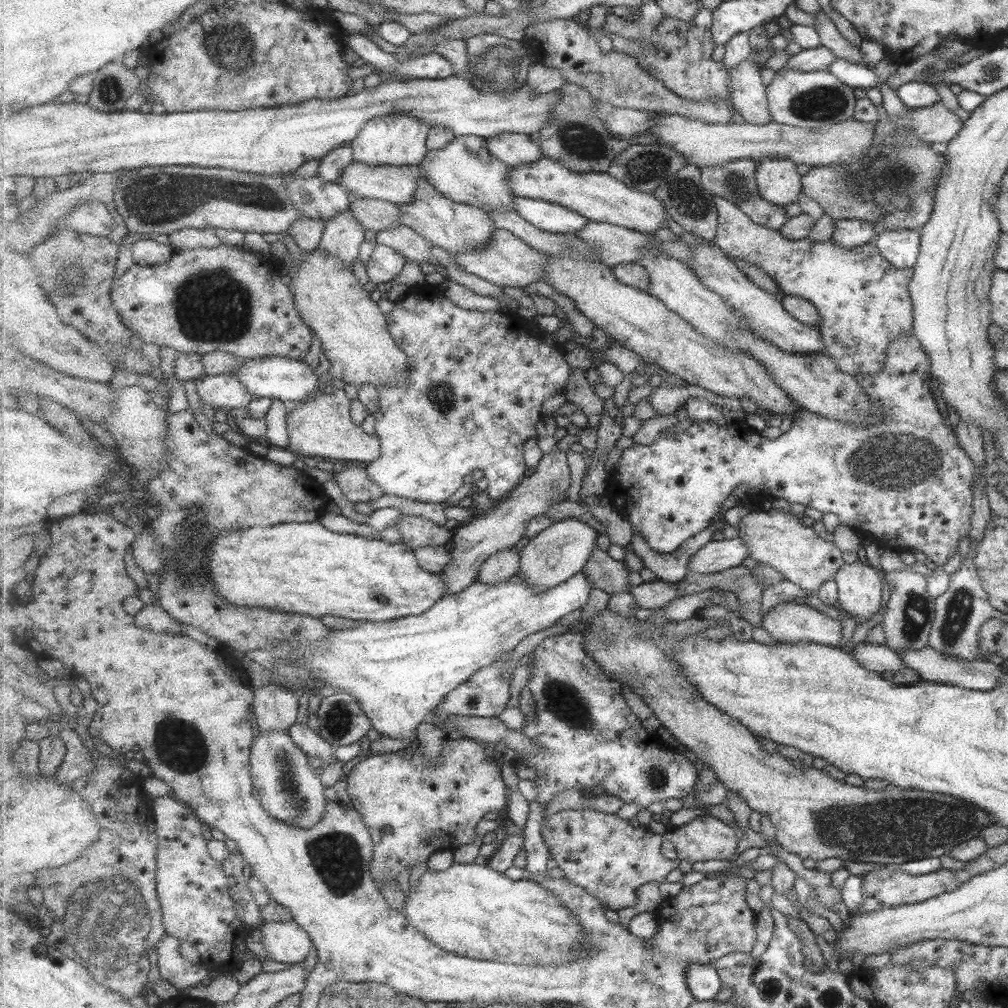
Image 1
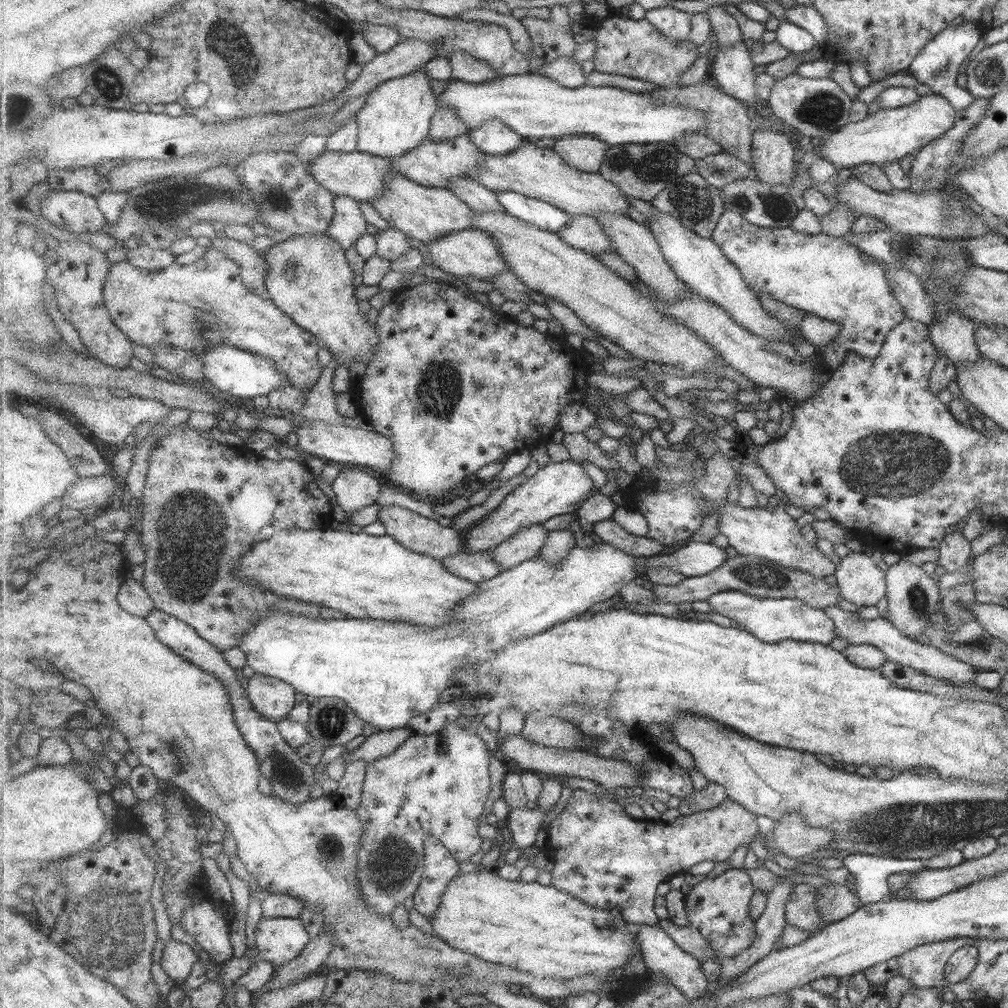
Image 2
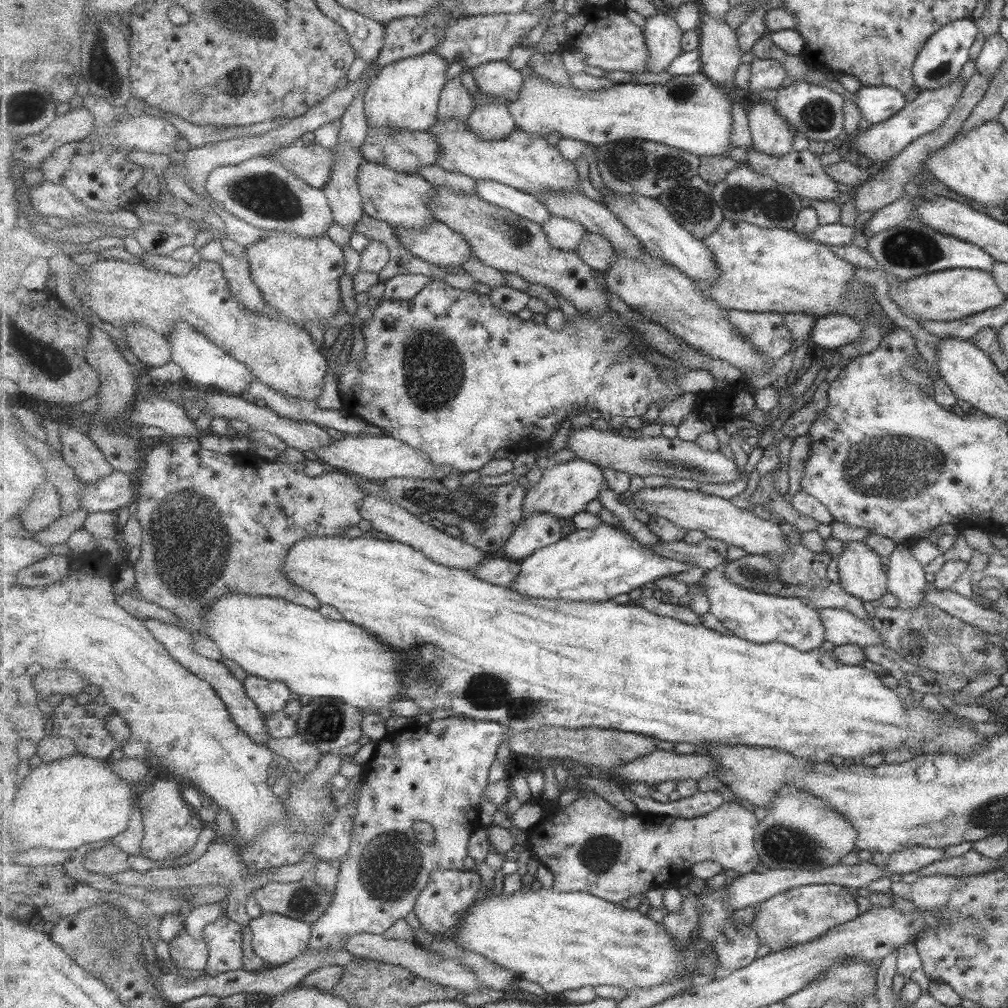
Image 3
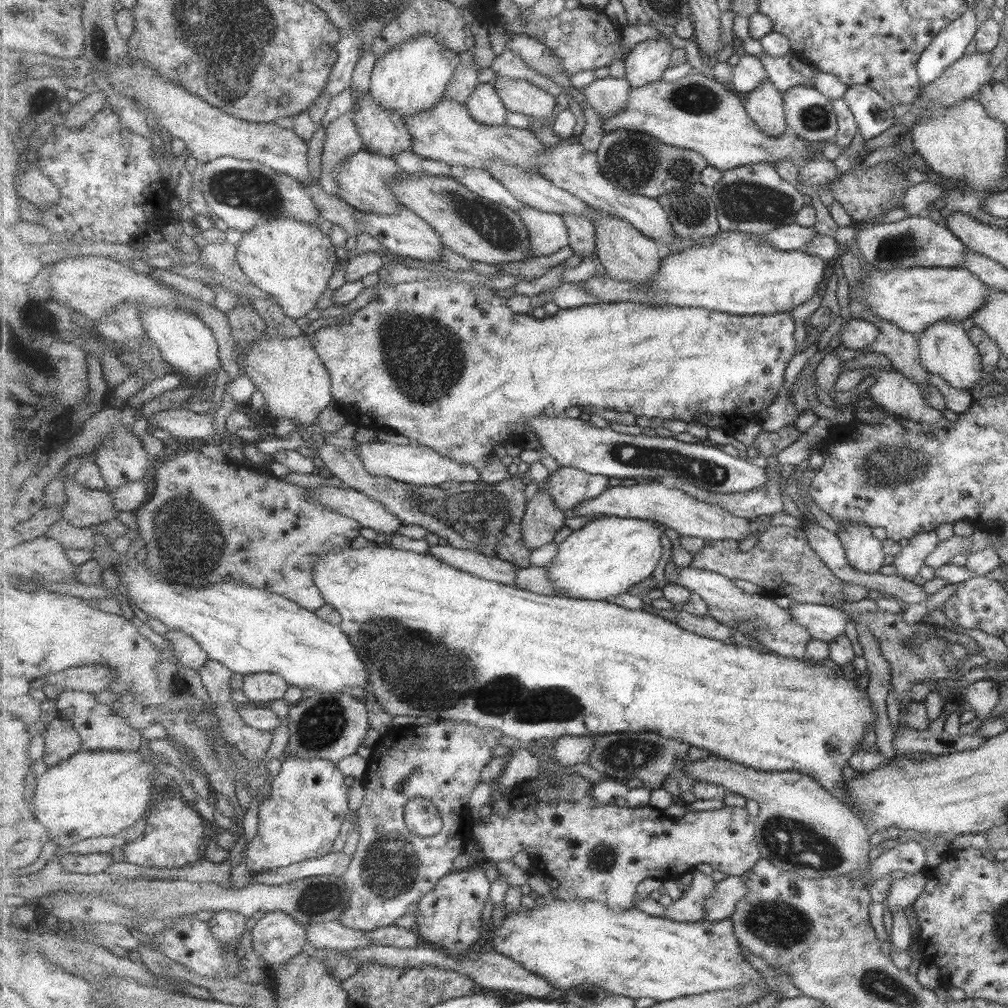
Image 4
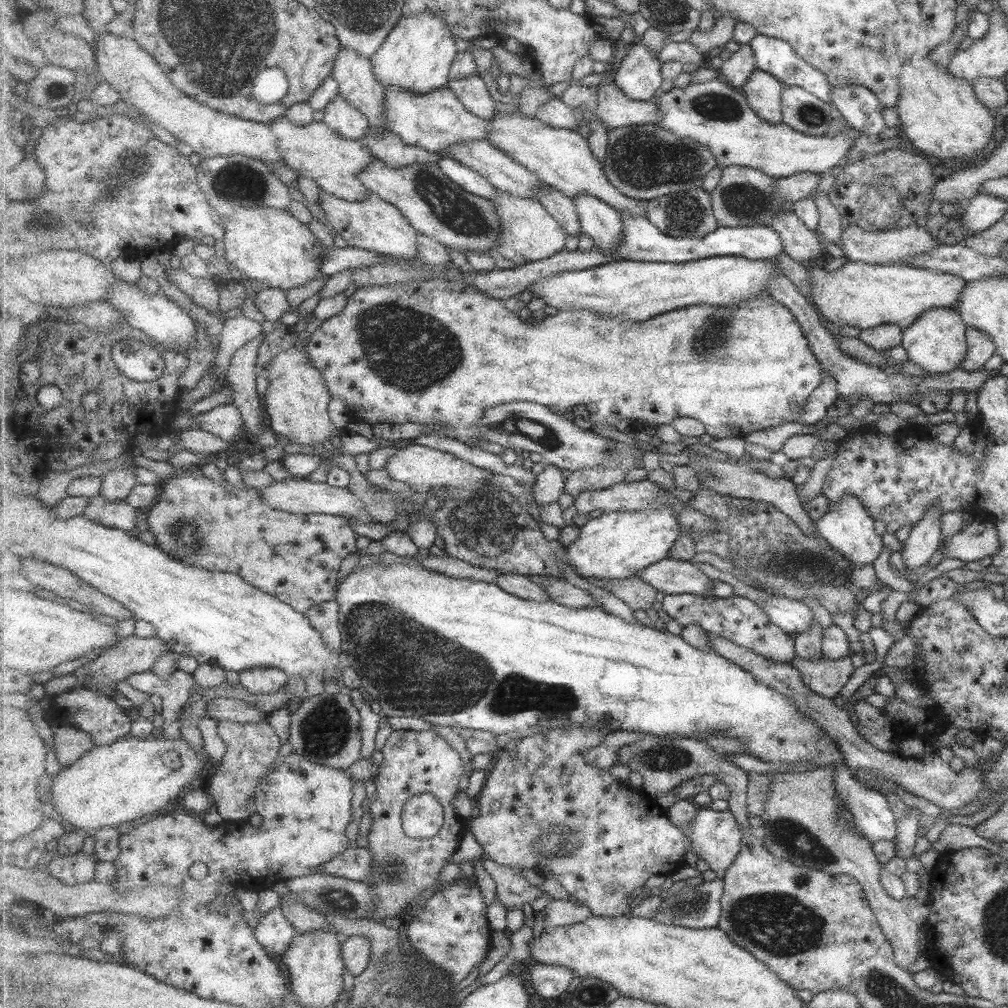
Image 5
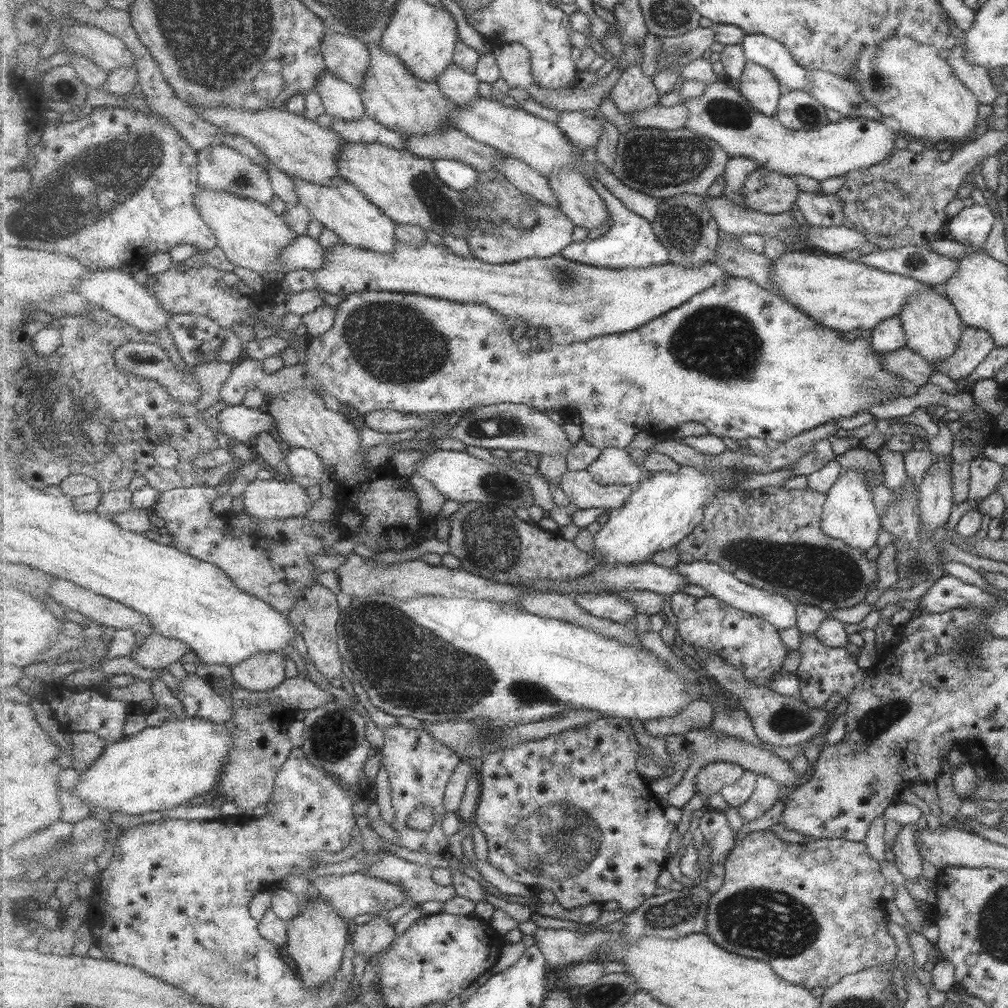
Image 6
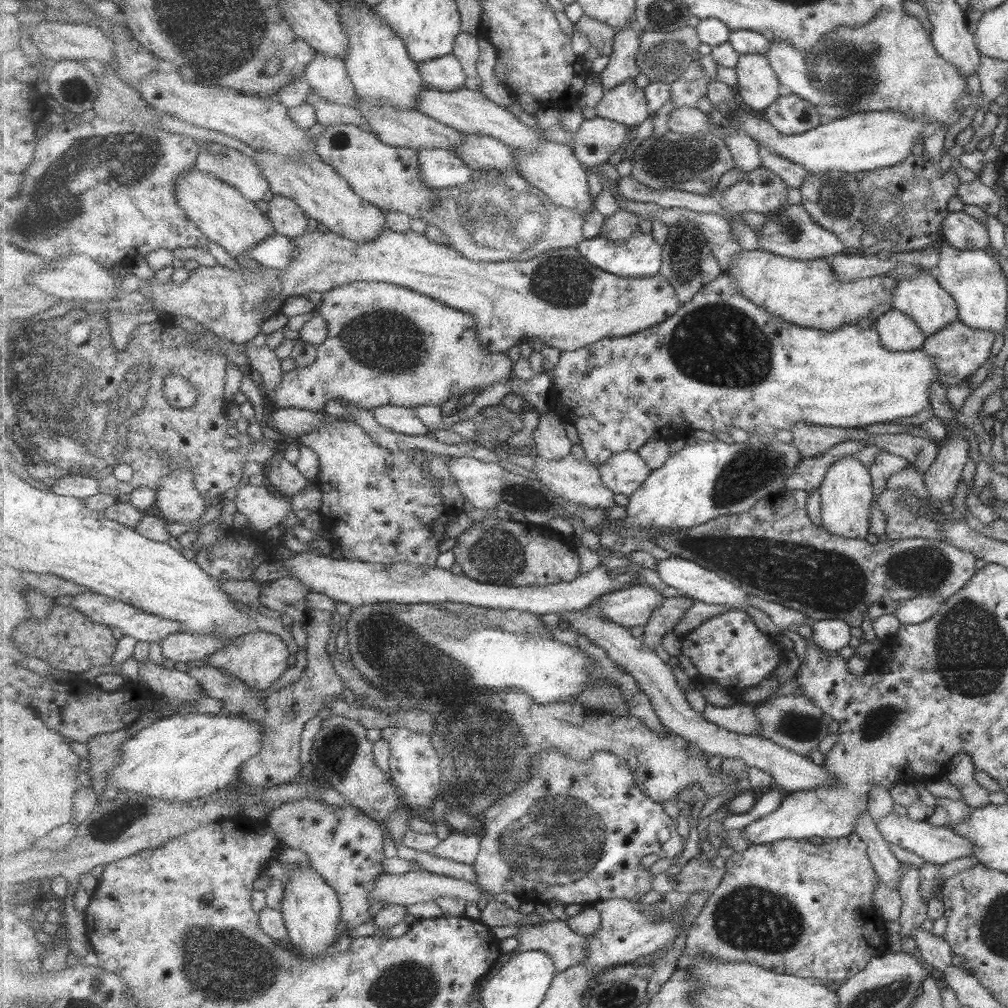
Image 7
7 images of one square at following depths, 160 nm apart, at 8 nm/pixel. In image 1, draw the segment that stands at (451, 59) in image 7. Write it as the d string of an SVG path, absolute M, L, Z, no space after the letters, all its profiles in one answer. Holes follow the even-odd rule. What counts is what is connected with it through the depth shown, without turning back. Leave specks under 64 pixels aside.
M497 134L487 139L487 145L491 154L511 167L535 162L544 155L539 142L533 142L530 134Z

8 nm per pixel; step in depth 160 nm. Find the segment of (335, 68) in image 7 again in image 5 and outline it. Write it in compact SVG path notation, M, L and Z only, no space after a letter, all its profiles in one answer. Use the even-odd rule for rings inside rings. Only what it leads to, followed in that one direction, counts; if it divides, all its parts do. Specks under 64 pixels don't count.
M339 94L326 106L322 121L346 139L361 140L368 131L368 116Z

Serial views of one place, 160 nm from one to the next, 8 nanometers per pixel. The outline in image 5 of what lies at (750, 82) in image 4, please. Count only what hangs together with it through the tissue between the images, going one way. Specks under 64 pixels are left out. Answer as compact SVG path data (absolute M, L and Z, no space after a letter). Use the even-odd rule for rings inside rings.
M745 44L723 62L721 72L732 87L742 88L758 66L750 44Z

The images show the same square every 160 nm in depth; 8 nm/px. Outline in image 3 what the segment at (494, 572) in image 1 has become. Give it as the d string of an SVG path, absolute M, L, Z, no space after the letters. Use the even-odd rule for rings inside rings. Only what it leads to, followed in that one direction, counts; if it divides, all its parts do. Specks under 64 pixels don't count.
M534 512L518 526L502 556L521 562L536 550L559 542L566 535L560 518L551 513Z

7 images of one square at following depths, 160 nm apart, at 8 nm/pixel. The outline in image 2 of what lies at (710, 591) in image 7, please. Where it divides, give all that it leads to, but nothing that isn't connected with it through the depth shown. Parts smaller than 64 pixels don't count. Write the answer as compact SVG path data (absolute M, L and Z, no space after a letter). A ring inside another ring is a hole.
M837 605L826 606L823 608L823 612L835 627L835 637L846 640L849 645L871 644L883 653L887 661L909 666L921 674L949 681L952 685L974 686L976 668L955 660L952 656L933 646L919 644L913 639L901 635L887 620L880 616L874 620L861 620L856 614L842 610Z

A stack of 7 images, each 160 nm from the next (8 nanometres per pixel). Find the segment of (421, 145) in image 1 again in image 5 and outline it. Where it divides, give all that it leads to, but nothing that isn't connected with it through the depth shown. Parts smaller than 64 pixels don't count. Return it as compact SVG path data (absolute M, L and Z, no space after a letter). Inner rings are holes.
M419 12L417 16L403 17L371 58L377 78L386 88L400 86L412 93L427 94L447 87L453 63L458 57L454 35L439 16Z

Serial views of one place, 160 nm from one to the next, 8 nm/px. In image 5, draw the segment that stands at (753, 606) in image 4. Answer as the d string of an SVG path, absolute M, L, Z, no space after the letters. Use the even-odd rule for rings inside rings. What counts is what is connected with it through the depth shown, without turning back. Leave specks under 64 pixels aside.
M668 557L648 566L640 573L637 573L636 576L666 595L695 594L703 595L704 597L716 597L712 594L712 582L714 580L709 580L709 577L703 573L702 568L692 561L675 560Z

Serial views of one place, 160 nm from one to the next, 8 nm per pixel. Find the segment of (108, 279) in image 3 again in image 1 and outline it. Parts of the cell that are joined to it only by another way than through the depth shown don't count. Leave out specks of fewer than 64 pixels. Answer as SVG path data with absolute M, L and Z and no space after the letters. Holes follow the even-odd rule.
M199 248L190 251L177 251L172 256L172 259L164 266L144 267L133 264L129 267L122 277L119 277L114 282L111 291L111 300L122 317L122 323L127 325L131 330L140 335L140 339L147 344L156 344L158 347L165 346L174 349L178 355L185 353L198 353L203 356L209 352L225 351L229 352L241 360L253 358L267 358L267 356L291 358L297 361L303 361L307 356L311 344L313 344L313 332L311 327L301 318L298 307L295 306L294 296L291 287L282 274L275 276L275 266L273 266L275 259L264 257L261 254L250 252L246 248Z

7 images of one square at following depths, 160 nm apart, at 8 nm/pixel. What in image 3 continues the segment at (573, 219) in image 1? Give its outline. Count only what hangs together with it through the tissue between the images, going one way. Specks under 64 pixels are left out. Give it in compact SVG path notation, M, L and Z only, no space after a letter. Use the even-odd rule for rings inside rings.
M476 180L476 194L487 202L508 208L511 212L540 225L552 217L549 209L531 192L517 190L502 182Z

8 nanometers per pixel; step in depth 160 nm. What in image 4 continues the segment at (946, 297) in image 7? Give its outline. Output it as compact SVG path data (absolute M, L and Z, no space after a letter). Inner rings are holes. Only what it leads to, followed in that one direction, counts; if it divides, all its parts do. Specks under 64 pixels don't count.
M943 319L926 326L915 338L919 348L919 363L927 373L937 374L951 388L959 388L973 395L976 393L975 384L983 378L982 360L966 331L961 322Z

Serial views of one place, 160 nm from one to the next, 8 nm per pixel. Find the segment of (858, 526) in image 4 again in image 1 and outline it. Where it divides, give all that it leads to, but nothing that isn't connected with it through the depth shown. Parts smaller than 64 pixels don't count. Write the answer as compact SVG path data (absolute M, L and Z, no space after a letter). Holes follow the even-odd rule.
M859 559L843 566L832 578L836 584L836 600L840 608L859 617L856 622L866 622L881 604L881 578Z

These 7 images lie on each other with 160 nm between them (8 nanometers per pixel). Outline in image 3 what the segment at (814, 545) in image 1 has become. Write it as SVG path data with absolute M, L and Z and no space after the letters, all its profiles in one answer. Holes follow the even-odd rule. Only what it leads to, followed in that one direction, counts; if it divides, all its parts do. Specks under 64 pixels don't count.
M645 488L641 489L631 496L625 498L625 502L630 507L635 506L646 511L652 516L660 516L674 522L681 528L686 528L689 532L700 530L707 537L715 540L722 540L728 545L741 547L748 554L763 555L765 553L786 553L788 540L784 536L784 530L781 530L779 523L773 520L767 521L756 516L752 511L738 508L731 504L729 499L717 496L709 496L705 492L683 490L683 488Z

